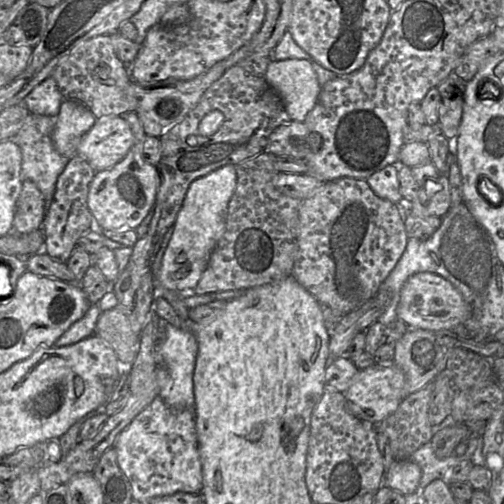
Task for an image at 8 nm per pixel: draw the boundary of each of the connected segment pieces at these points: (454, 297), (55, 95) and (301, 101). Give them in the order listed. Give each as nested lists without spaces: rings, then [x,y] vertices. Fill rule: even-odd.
[[[418,272],[411,275],[402,286],[396,313],[398,319],[404,321],[410,329],[423,329],[431,332],[453,331],[469,318],[470,308],[460,291],[447,279],[430,272]]]
[[[53,76],[36,86],[24,99],[23,103],[30,113],[57,117],[64,98]]]
[[[304,59],[272,60],[266,79],[281,97],[291,121],[303,122],[321,90],[311,63]]]

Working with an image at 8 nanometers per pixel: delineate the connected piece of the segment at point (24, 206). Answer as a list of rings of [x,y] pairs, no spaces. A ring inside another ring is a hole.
[[[24,180],[17,201],[13,231],[27,234],[42,228],[47,206],[38,187],[31,180]]]

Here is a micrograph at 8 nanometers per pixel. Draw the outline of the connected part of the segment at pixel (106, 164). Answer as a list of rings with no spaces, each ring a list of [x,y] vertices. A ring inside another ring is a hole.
[[[105,116],[96,119],[92,128],[83,136],[78,148],[78,155],[82,156],[95,172],[109,169],[125,158],[134,144],[134,135],[128,122],[122,116]]]

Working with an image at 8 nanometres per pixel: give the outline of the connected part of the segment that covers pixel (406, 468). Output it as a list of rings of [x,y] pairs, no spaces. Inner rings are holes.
[[[395,460],[386,470],[383,485],[403,495],[419,491],[422,469],[413,460]]]

